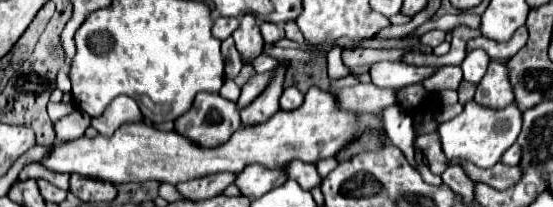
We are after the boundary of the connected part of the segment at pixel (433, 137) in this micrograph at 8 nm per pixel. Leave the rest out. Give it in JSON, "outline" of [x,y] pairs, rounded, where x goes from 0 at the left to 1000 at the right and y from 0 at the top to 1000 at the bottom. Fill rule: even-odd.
{"outline":[[[790,638],[754,657],[747,705],[750,705],[750,725],[765,734],[765,754],[772,763],[776,792],[783,792],[783,841],[797,841],[808,812],[808,763],[801,754],[801,734],[794,715],[794,657],[790,657]]]}

